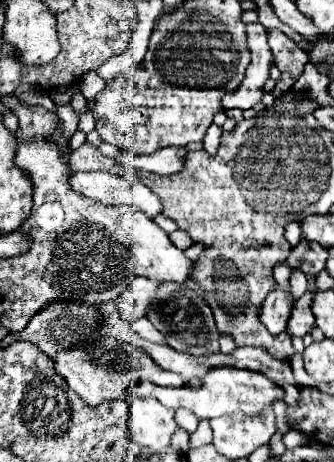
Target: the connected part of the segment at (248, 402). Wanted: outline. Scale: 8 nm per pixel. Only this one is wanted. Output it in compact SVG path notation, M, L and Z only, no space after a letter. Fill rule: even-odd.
M217 366L213 368L203 380L201 380L201 388L199 390L191 390L189 386L183 388L159 388L151 382L143 382L137 380L137 384L133 384L131 394L135 396L155 396L161 404L165 404L167 408L187 408L193 414L197 414L199 418L215 418L215 416L223 416L229 412L243 412L247 416L257 416L261 414L265 408L269 408L275 400L283 400L285 398L285 390L279 384L273 384L267 376L247 370L247 368L235 368L235 366Z

